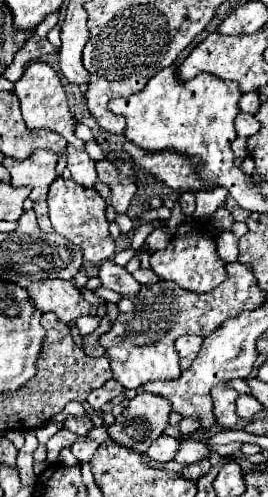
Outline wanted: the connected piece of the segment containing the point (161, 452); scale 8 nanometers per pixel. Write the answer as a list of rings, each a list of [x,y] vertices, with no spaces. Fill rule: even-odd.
[[[162,434],[162,436],[158,436],[158,440],[154,440],[150,444],[150,448],[146,450],[146,454],[150,458],[158,460],[158,462],[170,462],[174,458],[178,446],[180,446],[180,438],[172,438],[172,436]]]

